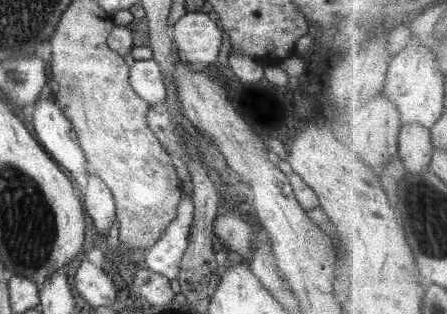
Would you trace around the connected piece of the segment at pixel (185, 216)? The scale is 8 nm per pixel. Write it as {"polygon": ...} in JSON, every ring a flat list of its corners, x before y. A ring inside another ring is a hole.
{"polygon":[[184,194,177,211,177,217,165,233,147,249,143,260,147,269,170,280,178,279,180,263,189,245,190,230,194,221,192,194]]}

